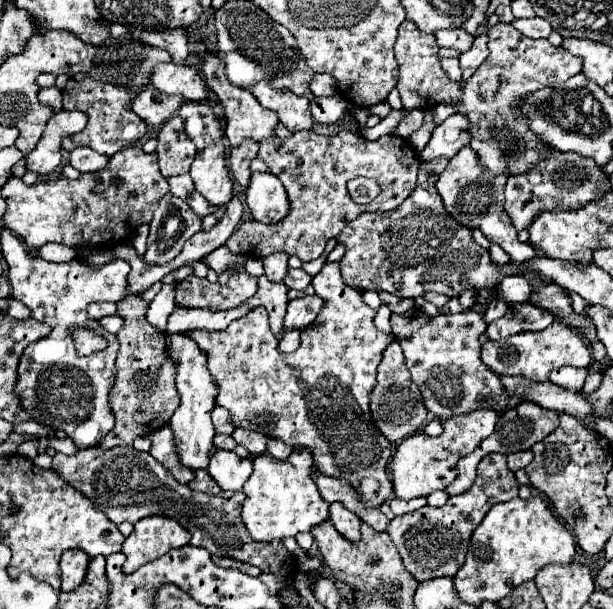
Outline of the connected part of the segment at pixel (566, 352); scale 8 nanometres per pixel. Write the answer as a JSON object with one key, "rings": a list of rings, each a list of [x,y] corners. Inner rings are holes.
{"rings":[[[553,322],[543,332],[515,334],[499,342],[493,342],[493,340],[485,342],[481,346],[481,360],[487,368],[491,368],[499,376],[523,376],[535,382],[547,382],[551,370],[557,370],[563,366],[589,368],[591,352],[581,340],[581,336],[573,332],[573,328],[565,326],[563,322]]]}

